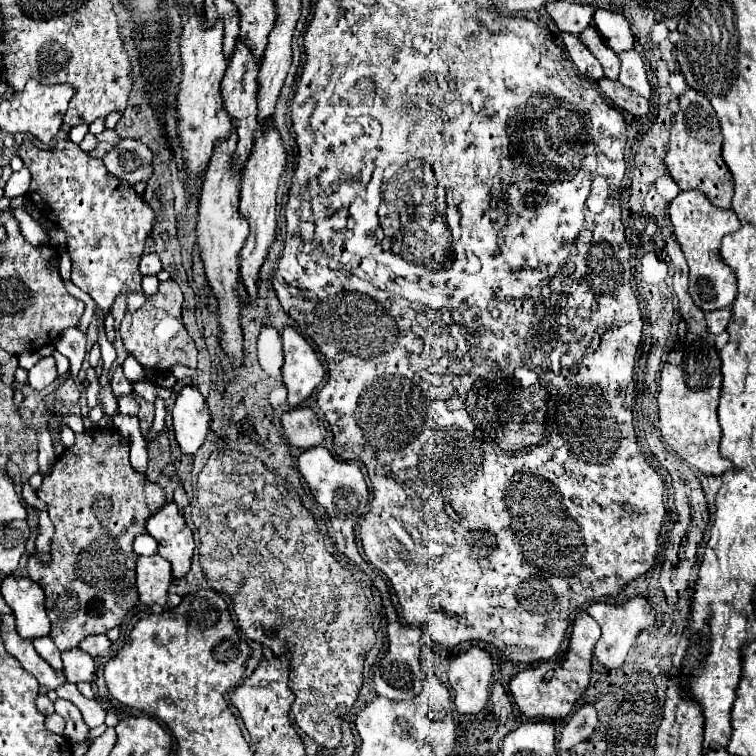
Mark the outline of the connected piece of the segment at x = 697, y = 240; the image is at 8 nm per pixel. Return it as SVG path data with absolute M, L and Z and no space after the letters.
M680 191L668 207L670 221L674 225L674 235L686 255L690 267L690 297L702 311L714 311L730 307L736 297L736 277L732 269L720 259L718 247L724 235L738 231L740 221L732 209L720 209L708 201L702 191Z

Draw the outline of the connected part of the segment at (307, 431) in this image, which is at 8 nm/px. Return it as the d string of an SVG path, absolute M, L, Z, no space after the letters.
M294 407L282 415L282 427L294 447L310 449L322 445L326 437L324 421L310 407Z

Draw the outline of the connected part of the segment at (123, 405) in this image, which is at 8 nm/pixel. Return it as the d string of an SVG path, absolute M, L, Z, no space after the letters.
M122 395L118 399L118 411L120 413L130 413L130 415L136 415L138 413L138 401L134 395Z

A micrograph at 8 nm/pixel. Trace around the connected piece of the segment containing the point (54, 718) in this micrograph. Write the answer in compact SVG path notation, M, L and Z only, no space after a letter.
M52 713L52 715L45 717L45 727L48 731L62 733L64 731L64 725L66 725L66 721L58 713Z

